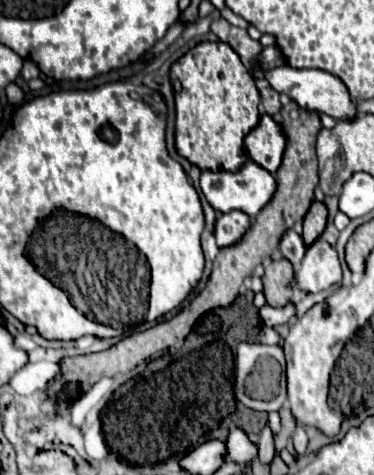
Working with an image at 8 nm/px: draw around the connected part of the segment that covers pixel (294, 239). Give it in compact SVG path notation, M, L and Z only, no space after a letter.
M290 230L284 234L282 242L280 242L280 252L284 254L284 258L288 258L294 266L298 266L304 258L304 252L306 252L306 244L302 242L302 238Z

